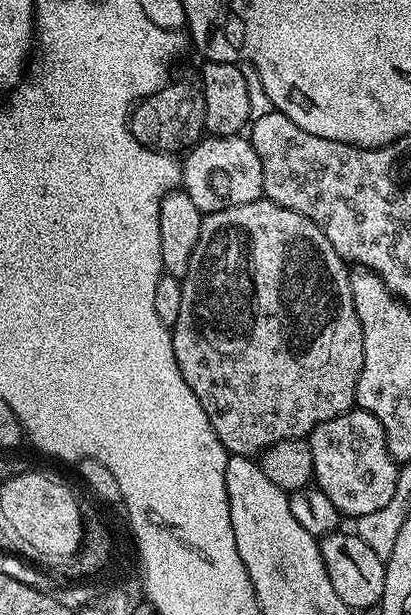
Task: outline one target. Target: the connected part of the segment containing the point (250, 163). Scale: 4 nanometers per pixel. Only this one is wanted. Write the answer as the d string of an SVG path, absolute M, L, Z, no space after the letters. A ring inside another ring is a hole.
M211 135L205 136L203 139L196 142L187 150L186 156L182 161L182 188L184 192L190 195L190 199L194 199L194 207L198 207L203 214L213 213L214 211L226 211L226 207L238 207L242 203L250 203L258 201L264 197L264 180L262 179L262 163L258 159L258 155L254 151L251 140L247 136L237 135L234 137L214 137Z

